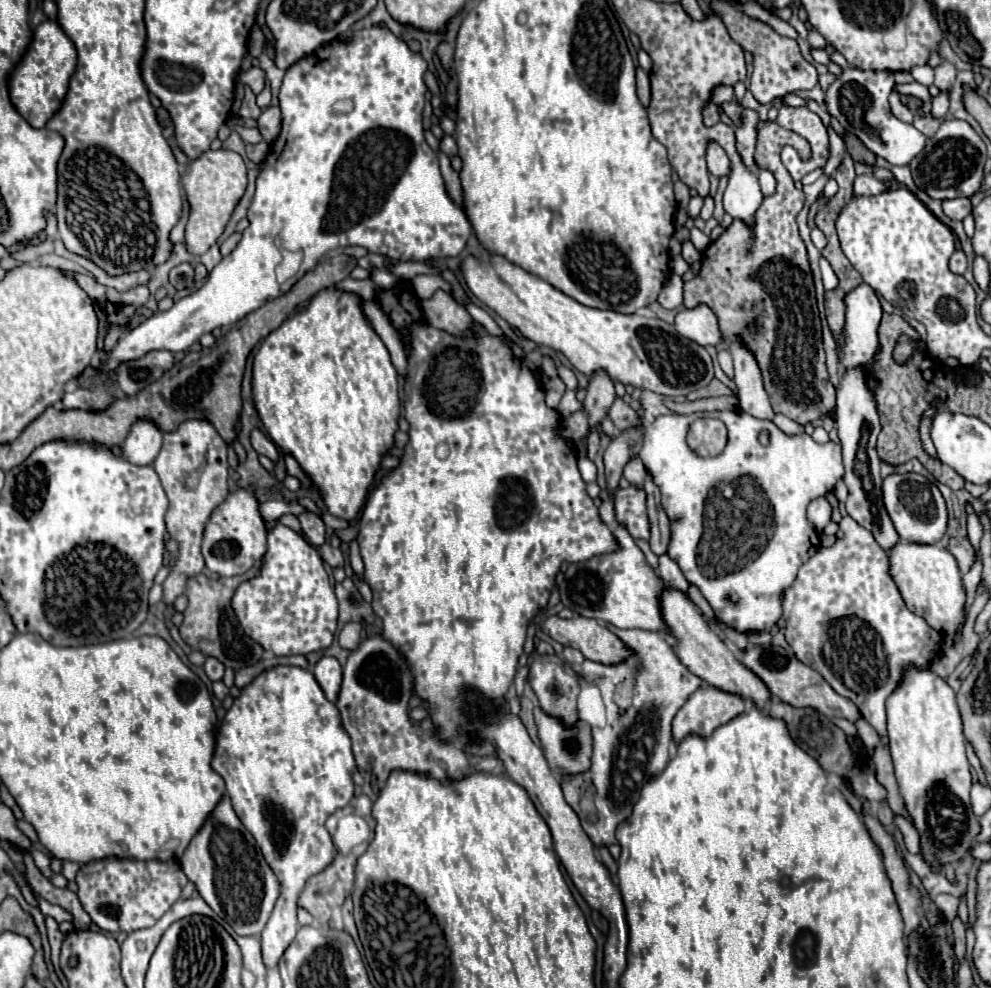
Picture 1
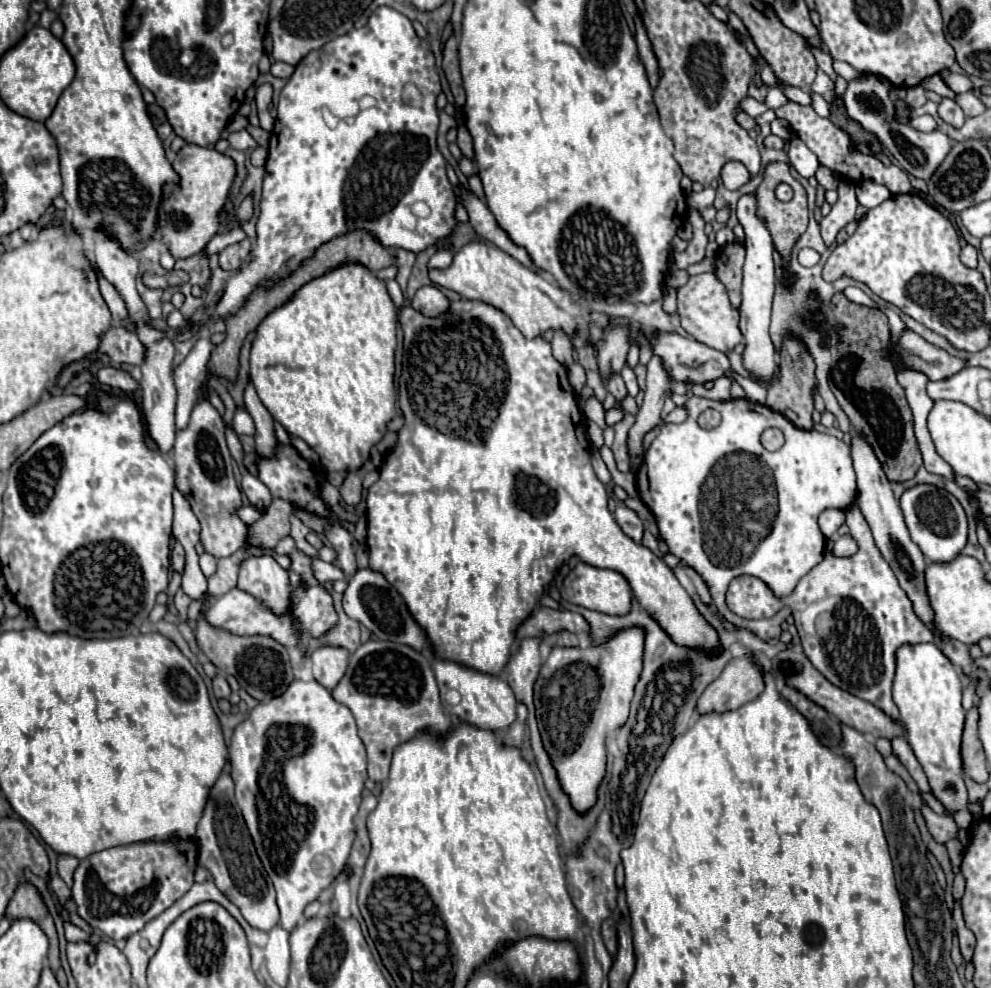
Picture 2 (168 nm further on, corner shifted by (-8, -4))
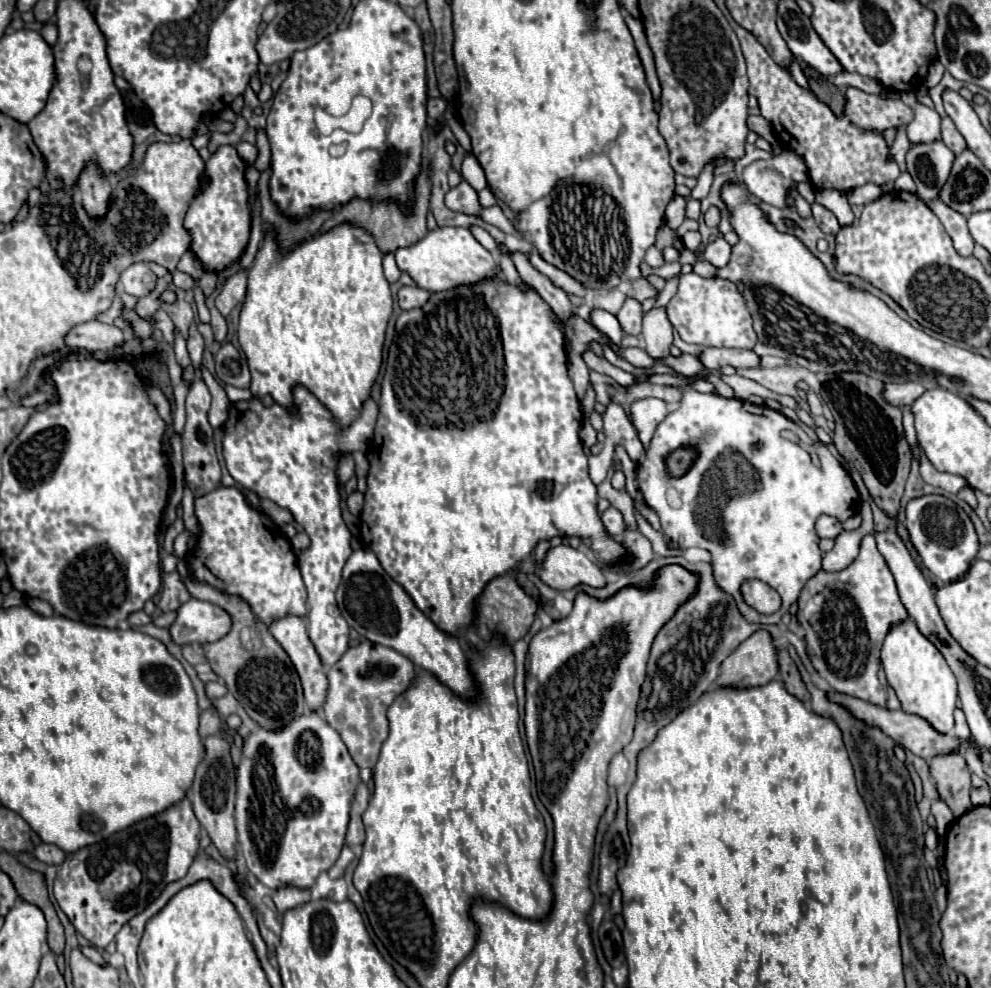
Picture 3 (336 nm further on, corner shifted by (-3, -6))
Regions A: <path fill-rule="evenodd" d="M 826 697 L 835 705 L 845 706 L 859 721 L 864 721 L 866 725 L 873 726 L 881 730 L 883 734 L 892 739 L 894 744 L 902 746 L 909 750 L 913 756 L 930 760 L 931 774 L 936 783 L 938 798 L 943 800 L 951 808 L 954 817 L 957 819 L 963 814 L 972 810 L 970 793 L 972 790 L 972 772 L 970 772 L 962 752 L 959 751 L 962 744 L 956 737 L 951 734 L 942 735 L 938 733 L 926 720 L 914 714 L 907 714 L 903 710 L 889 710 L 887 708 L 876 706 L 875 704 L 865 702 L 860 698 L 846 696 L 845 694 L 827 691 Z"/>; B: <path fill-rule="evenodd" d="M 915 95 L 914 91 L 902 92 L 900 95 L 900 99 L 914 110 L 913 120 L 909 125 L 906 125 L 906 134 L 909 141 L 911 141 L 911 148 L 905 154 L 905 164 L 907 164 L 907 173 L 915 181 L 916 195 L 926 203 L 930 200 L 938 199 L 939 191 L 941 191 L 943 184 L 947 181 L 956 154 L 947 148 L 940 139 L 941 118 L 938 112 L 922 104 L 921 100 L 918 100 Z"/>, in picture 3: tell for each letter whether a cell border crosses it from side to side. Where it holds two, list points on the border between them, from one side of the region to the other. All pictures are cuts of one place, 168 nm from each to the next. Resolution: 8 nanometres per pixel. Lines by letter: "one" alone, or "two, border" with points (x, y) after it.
A: two, border (958, 750), (935, 755), (930, 760)
B: two, border (939, 139), (930, 142), (913, 143), (911, 145)

